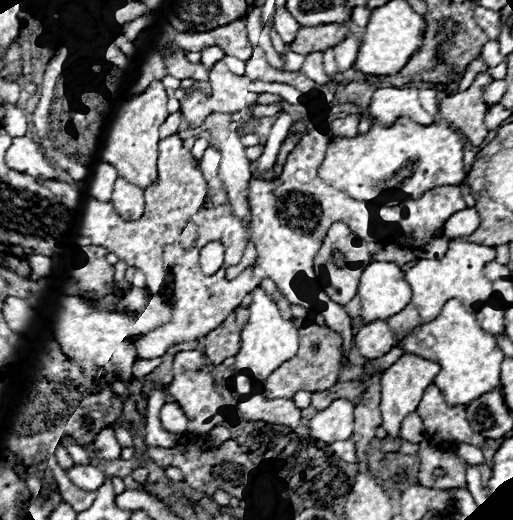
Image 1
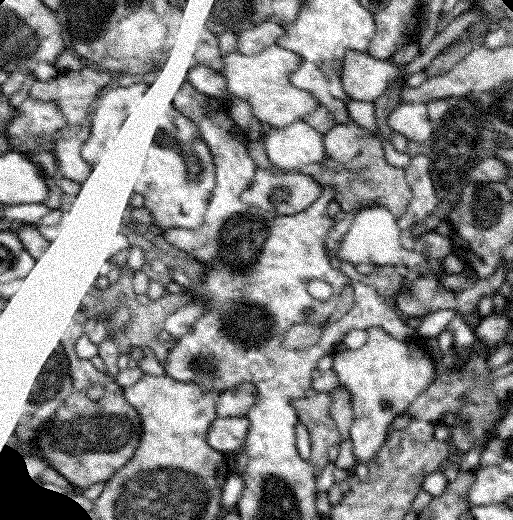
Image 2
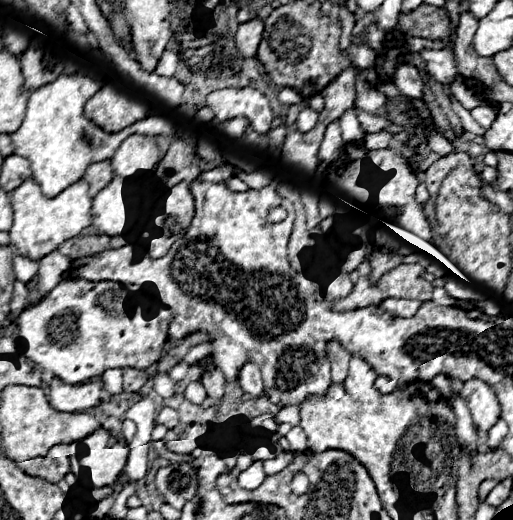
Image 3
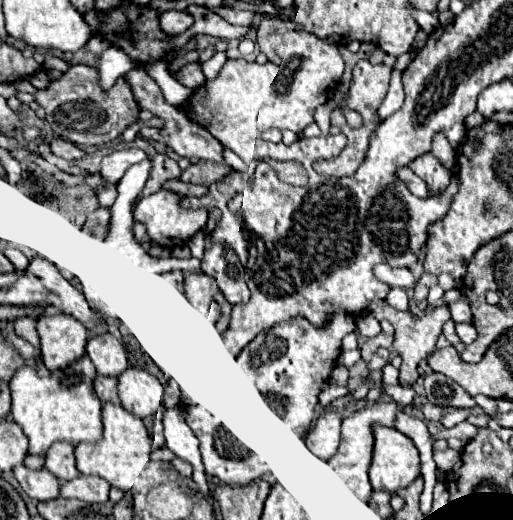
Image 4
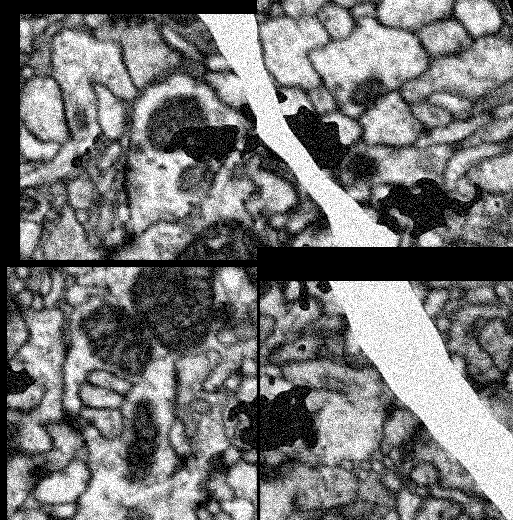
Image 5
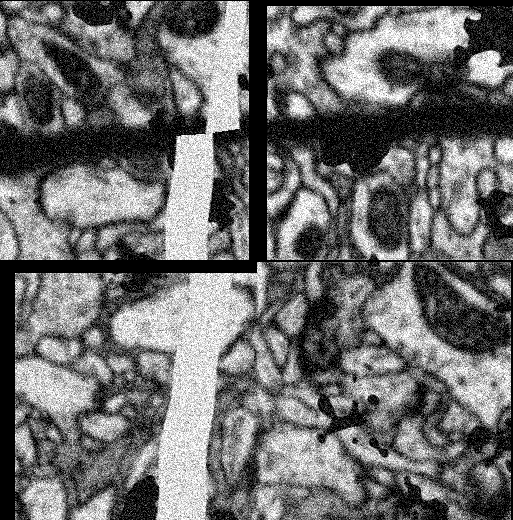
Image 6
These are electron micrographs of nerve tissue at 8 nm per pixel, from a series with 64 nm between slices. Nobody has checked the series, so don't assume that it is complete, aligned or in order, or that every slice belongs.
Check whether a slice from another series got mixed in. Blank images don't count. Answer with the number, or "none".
6

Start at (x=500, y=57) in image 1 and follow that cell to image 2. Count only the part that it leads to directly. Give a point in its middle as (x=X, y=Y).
(x=12, y=84)

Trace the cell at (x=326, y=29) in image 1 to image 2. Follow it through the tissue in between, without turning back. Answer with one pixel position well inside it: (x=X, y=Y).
(x=30, y=238)

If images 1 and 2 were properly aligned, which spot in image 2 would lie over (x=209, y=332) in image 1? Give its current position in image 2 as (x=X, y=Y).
(x=380, y=296)

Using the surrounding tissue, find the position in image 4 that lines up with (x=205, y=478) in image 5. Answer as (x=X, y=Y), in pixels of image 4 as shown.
(x=430, y=50)

